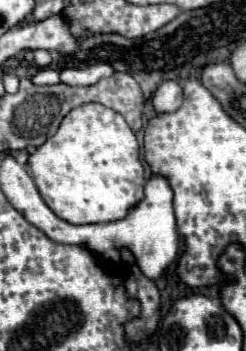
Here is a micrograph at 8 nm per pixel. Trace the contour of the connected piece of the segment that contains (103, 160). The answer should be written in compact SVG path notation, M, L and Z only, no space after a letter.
M99 103L71 109L59 131L29 155L29 169L47 207L73 225L123 219L143 197L139 143L125 119Z

